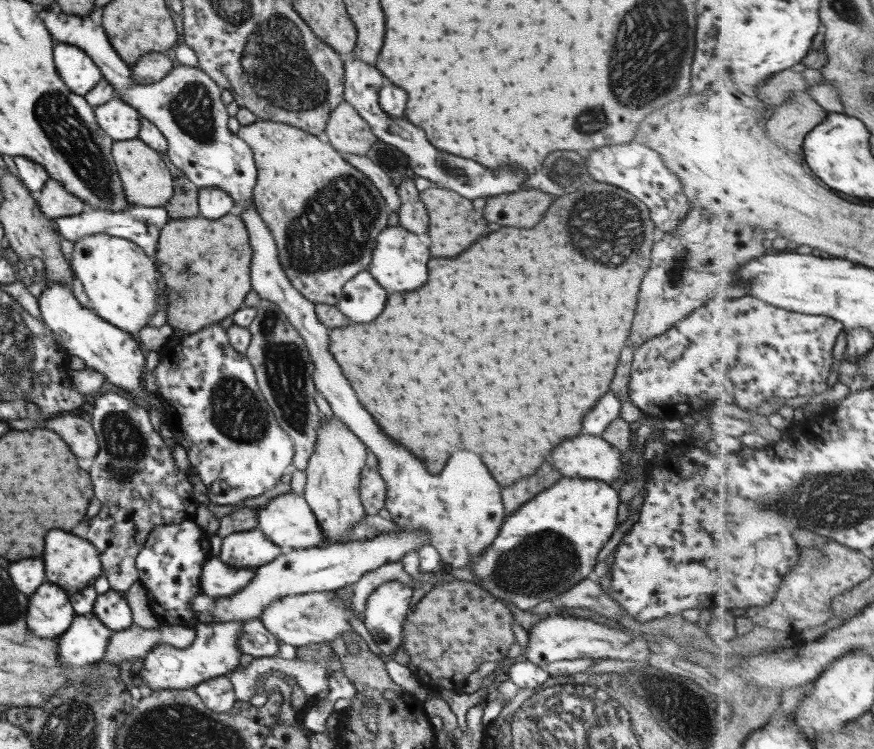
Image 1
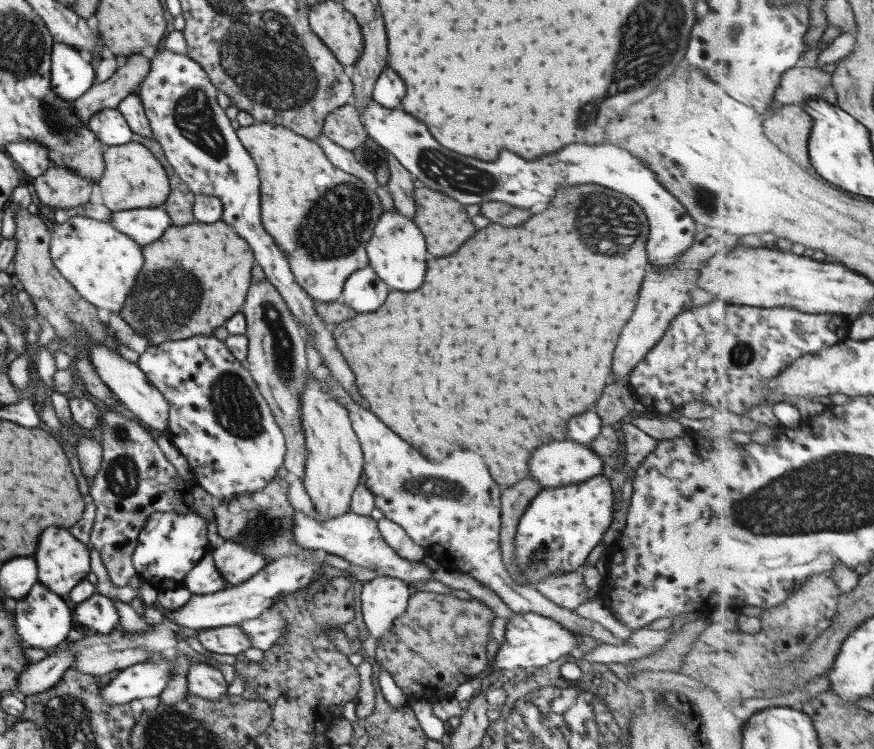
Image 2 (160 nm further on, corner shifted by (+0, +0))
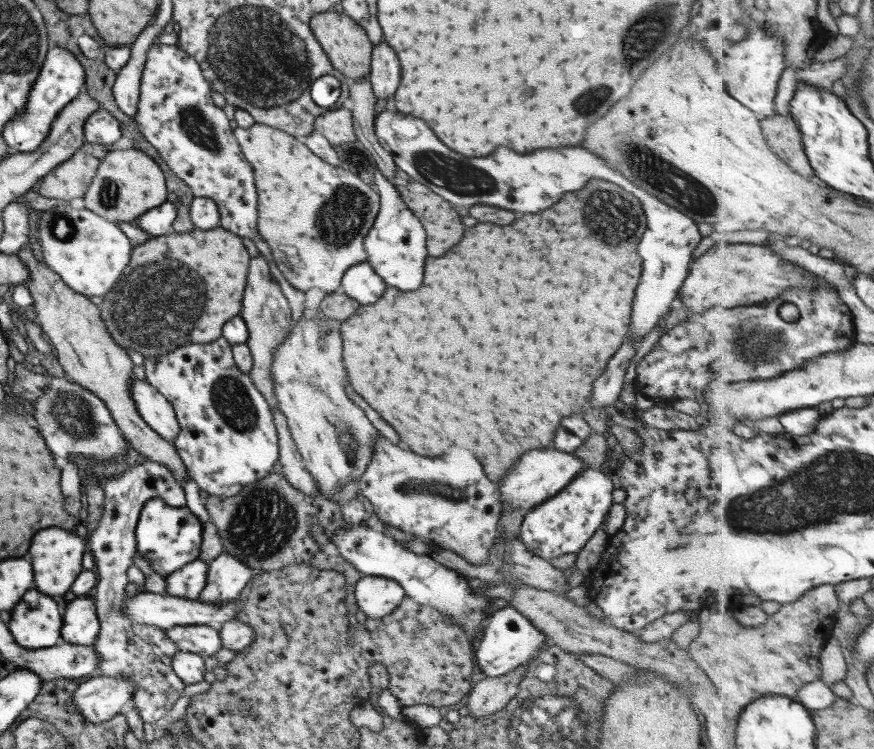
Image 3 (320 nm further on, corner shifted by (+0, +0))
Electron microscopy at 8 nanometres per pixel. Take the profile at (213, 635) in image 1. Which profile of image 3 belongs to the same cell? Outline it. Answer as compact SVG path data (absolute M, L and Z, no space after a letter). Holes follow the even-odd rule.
M90 677L77 684L74 703L77 711L92 724L106 722L123 713L132 702L135 684L127 677Z

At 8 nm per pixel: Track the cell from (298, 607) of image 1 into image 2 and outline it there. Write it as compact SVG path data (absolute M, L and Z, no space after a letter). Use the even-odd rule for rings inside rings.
M269 609L260 614L258 618L241 622L240 627L251 640L251 646L264 651L287 633L285 618L279 612L272 612Z

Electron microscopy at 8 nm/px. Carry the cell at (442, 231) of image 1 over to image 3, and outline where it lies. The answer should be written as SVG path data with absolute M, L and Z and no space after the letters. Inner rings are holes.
M414 180L400 182L396 184L396 190L401 194L403 202L406 207L410 209L423 224L423 227L428 234L428 252L432 256L440 256L444 254L450 246L458 244L462 234L464 234L464 226L462 226L462 220L458 216L458 210L456 206L448 203L441 196L438 196L431 188L420 184Z

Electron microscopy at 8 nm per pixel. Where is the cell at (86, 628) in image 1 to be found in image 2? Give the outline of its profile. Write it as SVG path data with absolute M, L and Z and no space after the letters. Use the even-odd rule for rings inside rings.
M61 643L54 647L49 655L40 660L38 664L28 666L22 676L18 678L18 690L20 694L44 693L60 682L66 670L73 668L75 656L67 648L67 643Z

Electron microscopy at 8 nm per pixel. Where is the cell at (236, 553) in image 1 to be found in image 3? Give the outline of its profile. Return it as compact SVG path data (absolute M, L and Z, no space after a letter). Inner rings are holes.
M224 552L209 563L206 586L196 599L200 602L226 604L239 598L242 589L252 577L249 566Z

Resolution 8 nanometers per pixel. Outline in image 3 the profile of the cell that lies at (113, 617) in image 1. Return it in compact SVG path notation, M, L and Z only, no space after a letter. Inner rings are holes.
M77 597L63 603L62 613L61 638L70 644L93 644L100 628L95 601Z

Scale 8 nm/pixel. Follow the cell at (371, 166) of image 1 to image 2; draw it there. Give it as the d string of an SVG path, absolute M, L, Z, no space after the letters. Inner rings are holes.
M318 135L314 142L322 147L324 154L328 157L328 160L340 170L357 176L360 180L374 182L376 186L379 186L378 181L373 173L368 168L360 165L356 160L352 151L338 146L335 142L332 142L326 135Z

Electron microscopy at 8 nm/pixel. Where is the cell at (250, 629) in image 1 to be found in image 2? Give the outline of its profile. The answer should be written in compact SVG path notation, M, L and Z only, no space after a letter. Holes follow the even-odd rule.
M240 625L199 630L195 637L202 646L216 654L240 654L251 646L251 640L244 634Z

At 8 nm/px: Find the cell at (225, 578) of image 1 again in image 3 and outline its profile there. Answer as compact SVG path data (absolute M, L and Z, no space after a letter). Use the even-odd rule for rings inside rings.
M197 559L167 574L163 577L167 594L195 600L206 586L208 567L209 563Z

